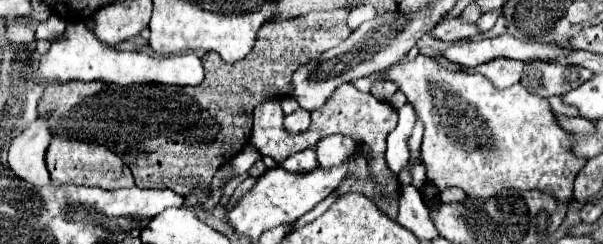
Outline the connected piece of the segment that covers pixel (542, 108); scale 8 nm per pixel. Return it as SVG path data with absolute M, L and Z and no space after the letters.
M418 54L408 60L406 56L398 60L394 66L386 68L382 80L390 80L398 84L398 90L406 96L406 100L414 106L418 120L424 124L424 140L422 140L422 164L426 166L428 180L444 190L448 186L462 188L468 196L474 198L490 198L500 188L520 188L520 190L542 190L558 200L572 198L572 184L576 174L584 168L586 160L576 158L568 150L568 132L564 132L552 110L548 100L526 92L522 84L498 90L494 84L476 72L450 72L442 68L434 58Z

